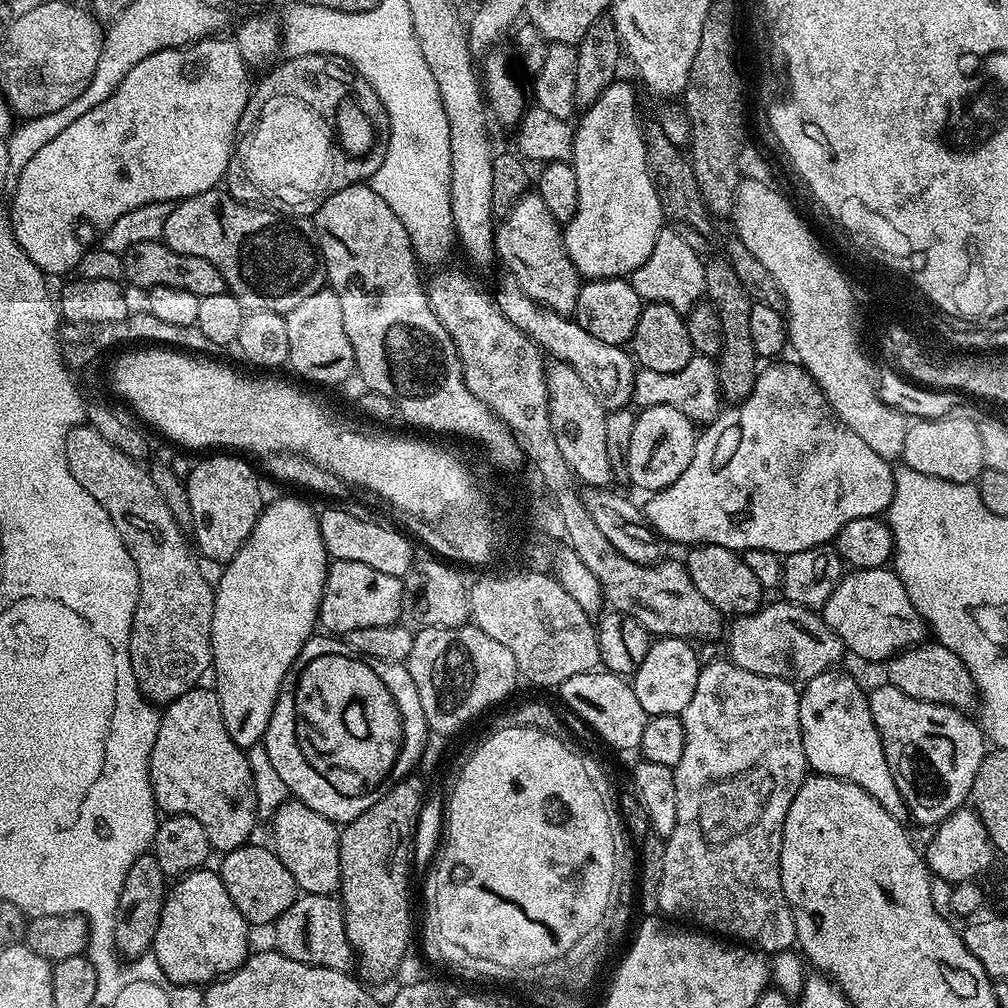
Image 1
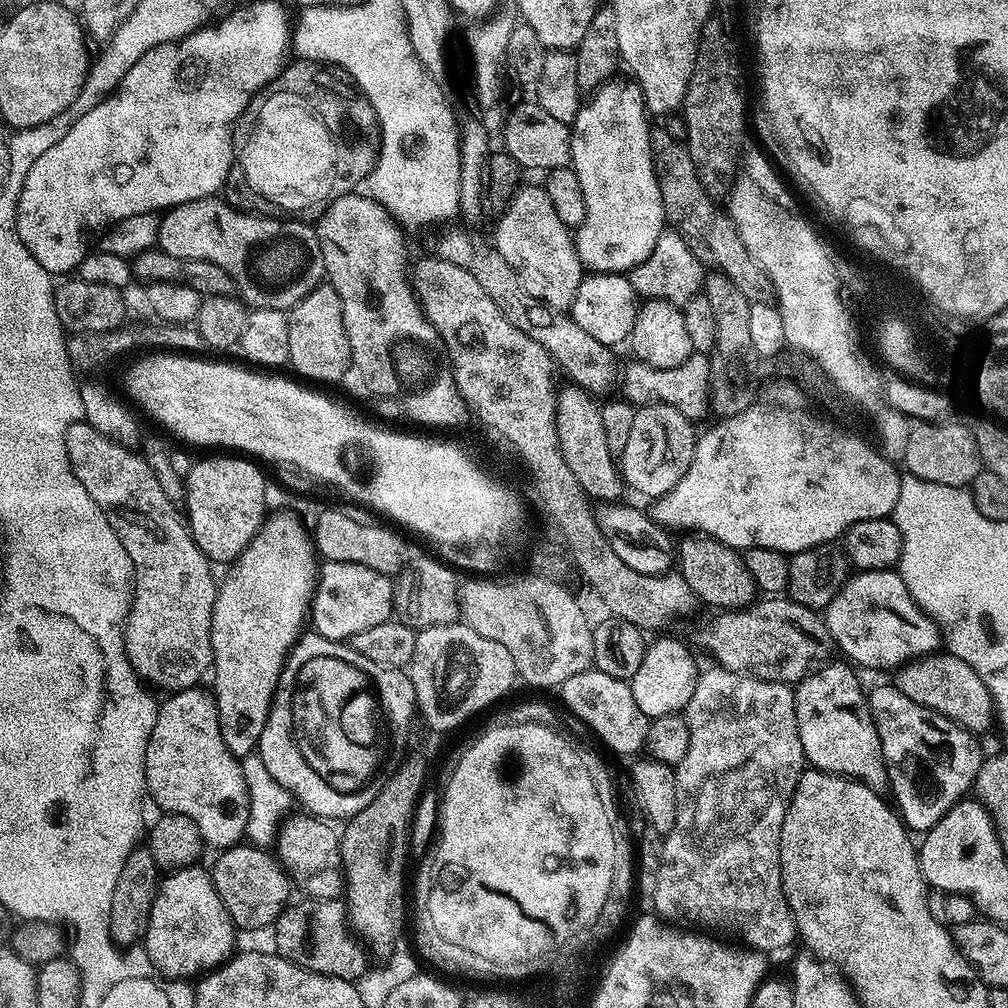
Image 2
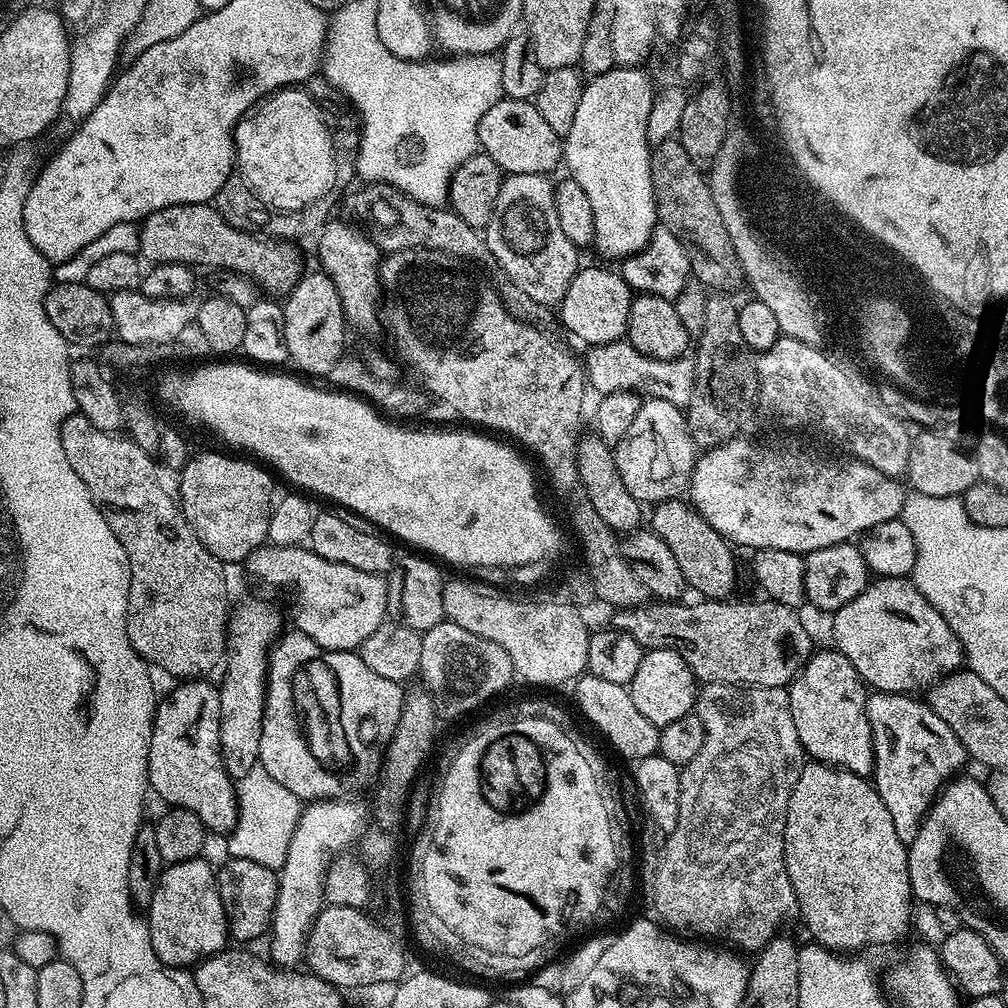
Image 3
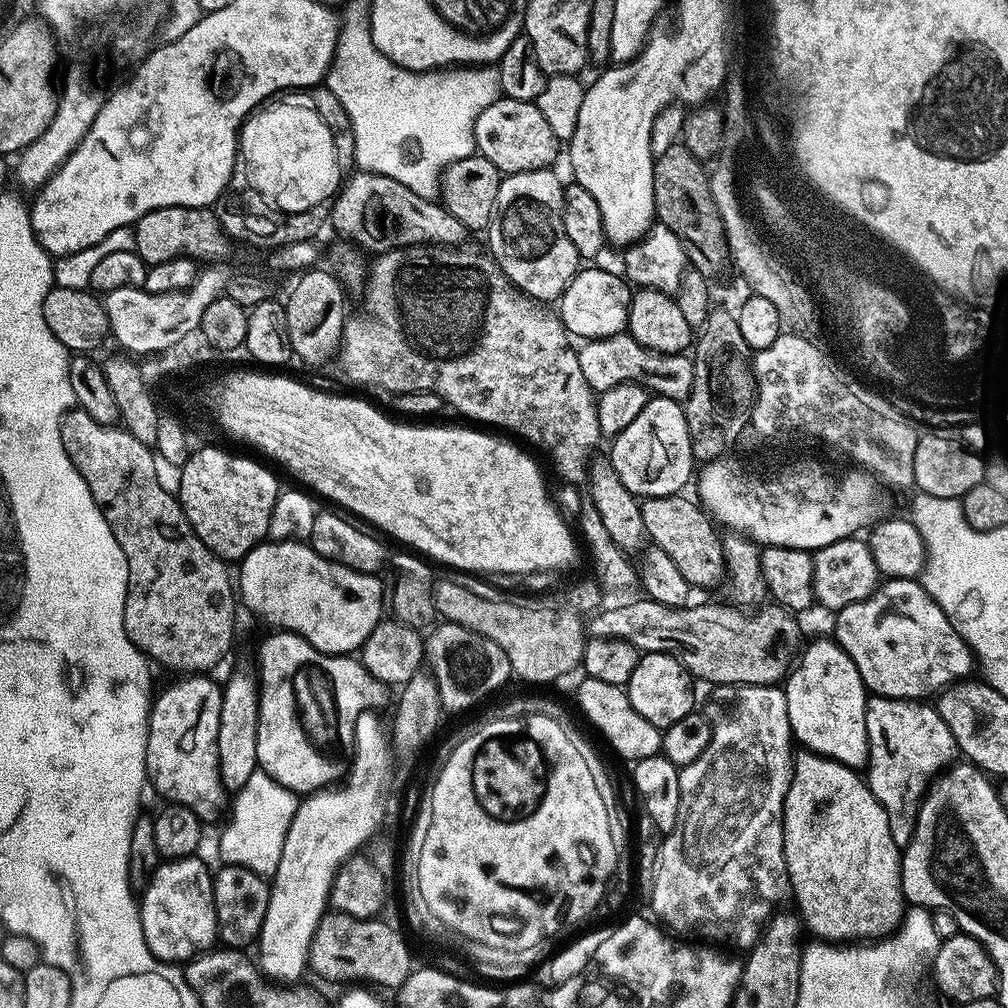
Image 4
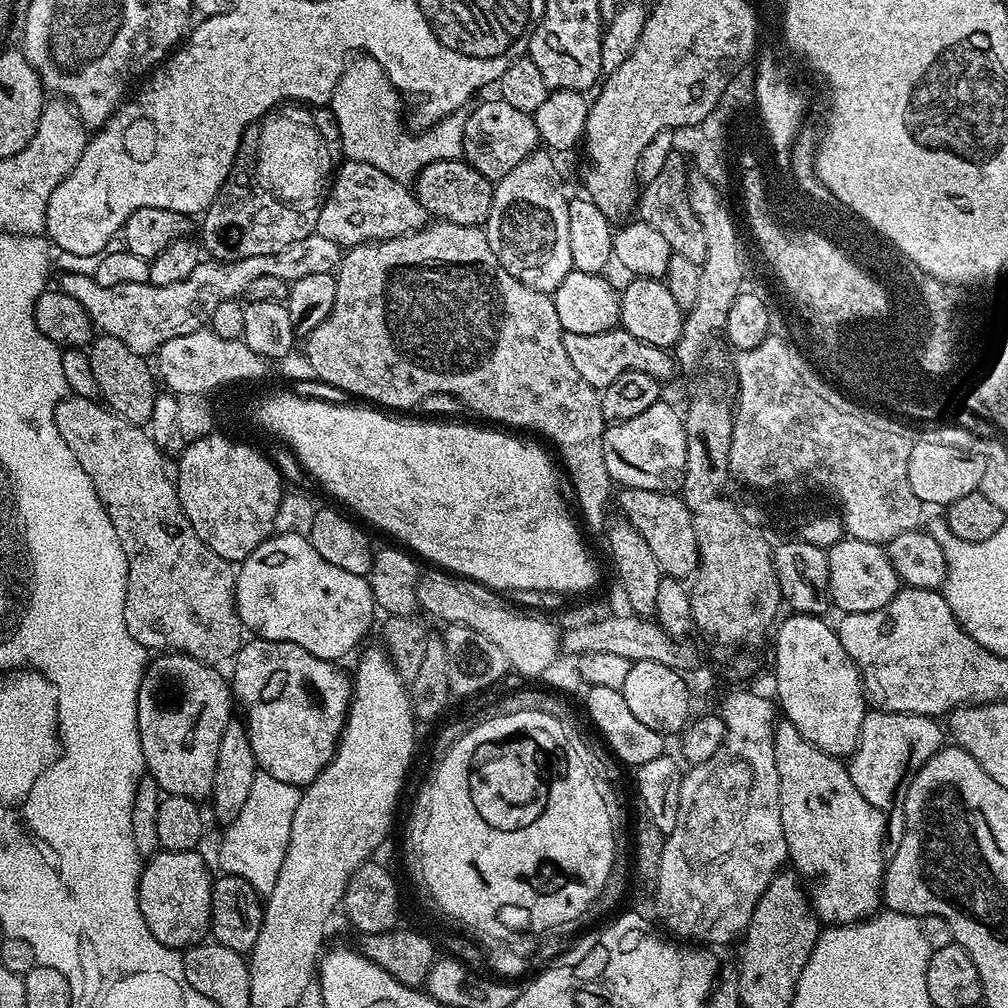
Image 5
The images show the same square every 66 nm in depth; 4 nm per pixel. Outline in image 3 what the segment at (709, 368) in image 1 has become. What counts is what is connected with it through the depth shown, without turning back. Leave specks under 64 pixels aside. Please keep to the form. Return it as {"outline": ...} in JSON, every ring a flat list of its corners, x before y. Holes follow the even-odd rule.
{"outline":[[621,338,609,344,598,344,591,349,586,360,586,380,601,397,615,391,635,392,641,398,670,402,678,409,687,409,694,394,696,381,696,362,691,355,685,354,676,360,659,360,643,356,627,339]]}

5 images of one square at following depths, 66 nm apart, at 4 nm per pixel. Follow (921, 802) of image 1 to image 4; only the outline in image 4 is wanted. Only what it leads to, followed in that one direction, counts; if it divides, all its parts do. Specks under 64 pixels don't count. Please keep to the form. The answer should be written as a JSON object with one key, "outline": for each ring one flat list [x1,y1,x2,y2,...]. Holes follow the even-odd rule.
{"outline":[[868,696,866,734,868,763,866,783,886,810,890,822,890,838,903,850,910,842,916,825,916,809,934,777,953,763,958,749,950,726,942,722,939,712,928,702,888,700,884,696]]}

